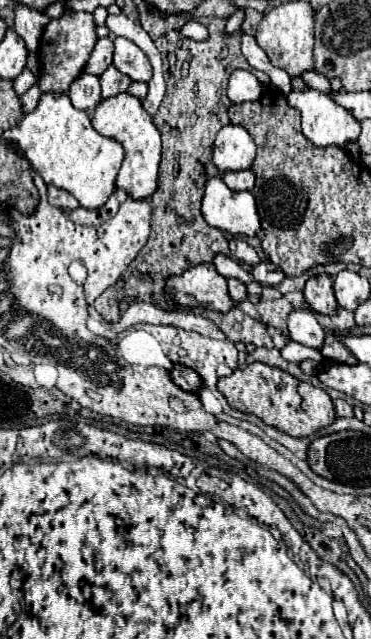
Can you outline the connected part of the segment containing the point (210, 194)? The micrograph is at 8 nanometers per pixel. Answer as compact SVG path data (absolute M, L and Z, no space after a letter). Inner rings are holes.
M221 176L207 180L201 212L209 226L227 230L233 236L261 234L261 220L253 194L227 188Z

